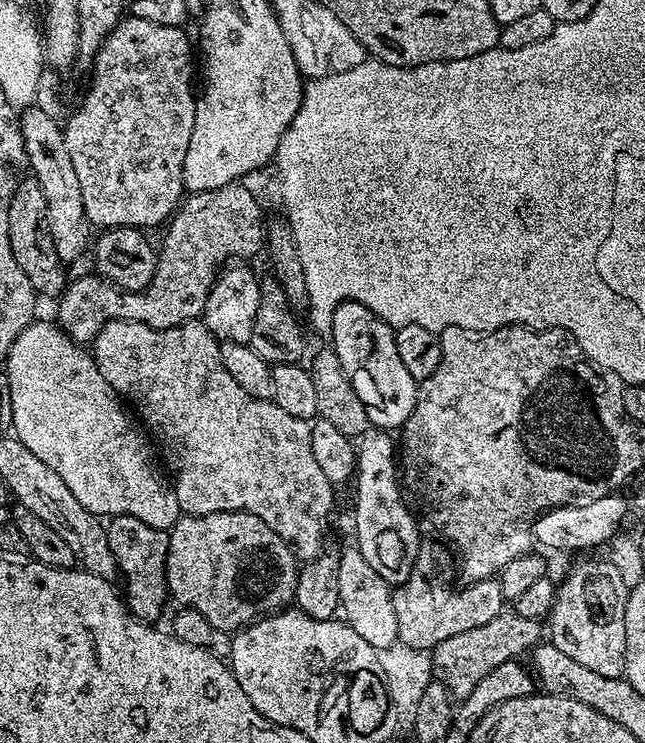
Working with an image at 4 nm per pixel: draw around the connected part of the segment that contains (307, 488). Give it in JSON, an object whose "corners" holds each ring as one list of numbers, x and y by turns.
{"corners":[[107,320,92,341,90,351,102,378,106,378,106,382,115,390,117,396,136,407,137,417,140,415,144,419,143,427,150,433,166,468,168,463,167,471,175,487,181,513,189,516,205,516,215,512,249,512,262,518,262,522,266,522,266,526,270,526,274,534,278,534,290,545,292,551,296,553,297,561,311,562,325,551,324,535,327,534,328,523,332,520,332,494,336,492,335,487,326,478,326,474,318,470,318,461,314,458,314,449,310,446,312,425,307,420,293,418,291,414,286,414,286,410,278,410,278,406,271,400,255,400,253,396,246,394,246,390,242,390,242,386,238,386,234,378,230,378,226,366,222,366,220,345,221,341,217,340,200,320,188,320,185,324,179,324,173,328,151,328,129,320]]}

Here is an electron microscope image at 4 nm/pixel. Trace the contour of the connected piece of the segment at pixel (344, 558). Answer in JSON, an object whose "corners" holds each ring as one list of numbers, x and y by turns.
{"corners":[[355,546,349,548,337,559,341,613,354,632,361,635,369,646,376,651,385,649,397,643,399,639,391,585,387,584,385,579,362,558,359,548]]}

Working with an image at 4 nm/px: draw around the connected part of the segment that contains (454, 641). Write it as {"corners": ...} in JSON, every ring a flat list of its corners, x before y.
{"corners":[[505,610,500,615,490,618,490,622,484,623,483,626,474,626,474,630,454,634,454,638,446,638,446,642,431,649,432,675,442,686,446,686,446,690,452,697,462,702,468,697,470,690,474,690,474,686,478,686,478,682,482,682,482,678,486,678,486,674,490,674,490,670,494,670,494,666,502,666,502,662,523,657,523,652,524,655,531,653,532,649,541,643,540,628,542,632,541,621,534,618,522,618,522,614,518,614,514,610]]}

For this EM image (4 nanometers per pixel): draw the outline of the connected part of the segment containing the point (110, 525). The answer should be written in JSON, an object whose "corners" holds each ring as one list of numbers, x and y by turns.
{"corners":[[114,516,106,524,110,550,117,560,119,575,124,578,124,588,122,587,122,596,128,605,129,612,137,620,145,622,156,622,156,619,164,612,164,603,169,603,168,583,164,575,166,574,166,560,168,558,168,532,162,528,146,526,142,518,133,516]]}

